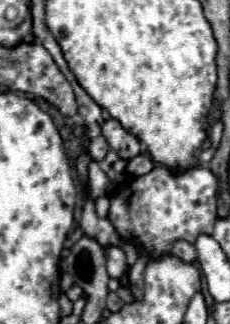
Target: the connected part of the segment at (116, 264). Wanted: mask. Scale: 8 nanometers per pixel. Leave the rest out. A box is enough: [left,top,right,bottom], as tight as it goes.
[107,247,126,277]

